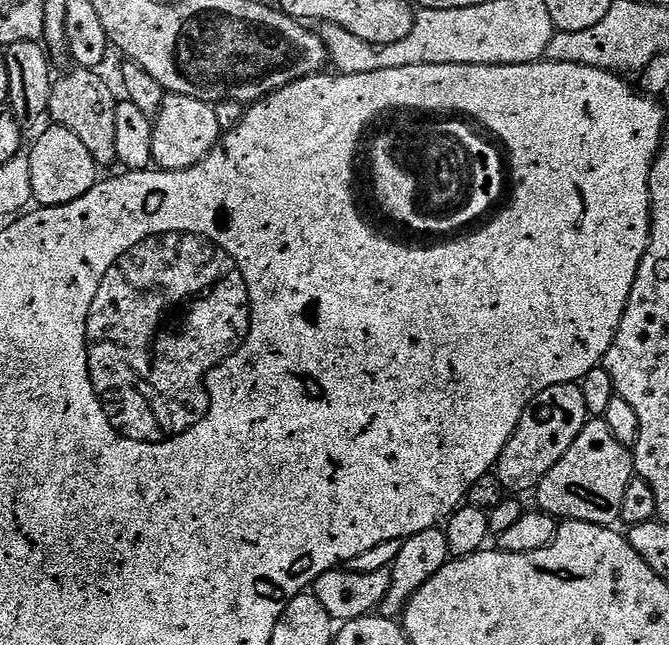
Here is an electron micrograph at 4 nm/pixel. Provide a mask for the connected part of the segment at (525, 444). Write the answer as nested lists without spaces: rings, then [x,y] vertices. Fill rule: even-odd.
[[[579,383],[550,386],[528,403],[494,469],[494,476],[500,479],[501,486],[508,491],[505,493],[531,493],[540,479],[556,465],[558,458],[562,458],[562,454],[574,446],[574,438],[582,434],[590,419],[588,400],[580,387]]]

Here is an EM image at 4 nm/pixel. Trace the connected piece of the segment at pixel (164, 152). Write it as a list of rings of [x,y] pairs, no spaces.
[[[186,94],[165,95],[161,110],[154,117],[153,165],[159,171],[173,172],[186,170],[210,154],[210,150],[220,141],[222,131],[218,126],[217,115],[213,105]]]

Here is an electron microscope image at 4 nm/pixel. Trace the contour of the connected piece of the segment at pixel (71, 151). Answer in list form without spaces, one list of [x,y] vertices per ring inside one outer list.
[[[48,126],[36,140],[36,145],[28,152],[30,158],[30,182],[32,199],[37,205],[53,208],[59,204],[69,204],[82,194],[86,194],[98,182],[98,165],[90,158],[90,150],[82,146],[82,141],[70,130]]]

